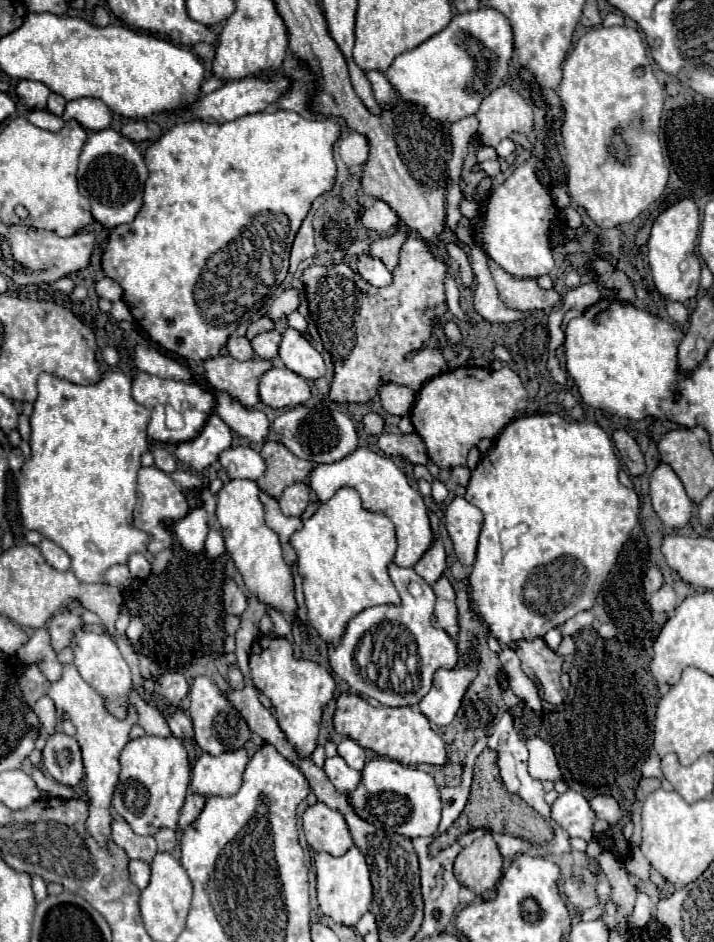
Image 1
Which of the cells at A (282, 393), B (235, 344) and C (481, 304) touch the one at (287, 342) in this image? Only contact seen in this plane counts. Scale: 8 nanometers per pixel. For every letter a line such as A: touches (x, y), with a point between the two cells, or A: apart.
A: touches (296, 373)
B: apart
C: apart

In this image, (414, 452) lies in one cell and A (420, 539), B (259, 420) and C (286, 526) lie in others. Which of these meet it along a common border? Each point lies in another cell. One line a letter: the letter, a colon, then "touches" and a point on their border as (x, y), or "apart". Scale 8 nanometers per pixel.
A: touches (385, 454)
B: apart
C: apart

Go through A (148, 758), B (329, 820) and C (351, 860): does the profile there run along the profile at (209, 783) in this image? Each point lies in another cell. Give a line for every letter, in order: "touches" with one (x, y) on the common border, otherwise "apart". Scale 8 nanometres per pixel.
A: touches (190, 777)
B: apart
C: apart

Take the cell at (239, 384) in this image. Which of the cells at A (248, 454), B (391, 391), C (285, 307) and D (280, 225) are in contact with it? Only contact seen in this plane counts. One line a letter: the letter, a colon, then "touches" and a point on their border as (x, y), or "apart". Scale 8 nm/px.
A: apart
B: apart
C: apart
D: touches (211, 357)

